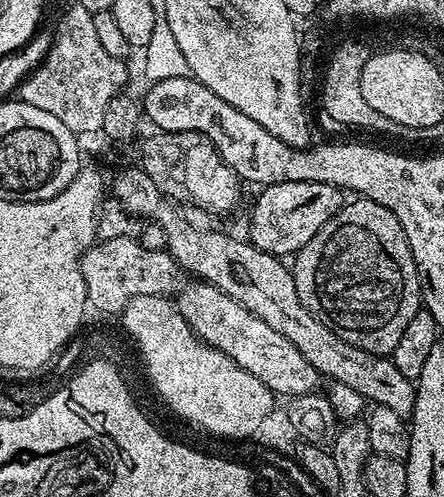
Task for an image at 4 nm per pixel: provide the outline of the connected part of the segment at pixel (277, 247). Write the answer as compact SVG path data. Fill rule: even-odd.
M288 181L278 185L266 185L260 190L257 202L253 205L253 214L249 217L248 240L255 247L282 259L295 255L311 239L315 231L327 223L327 219L339 212L343 204L342 190L327 183L314 181Z

